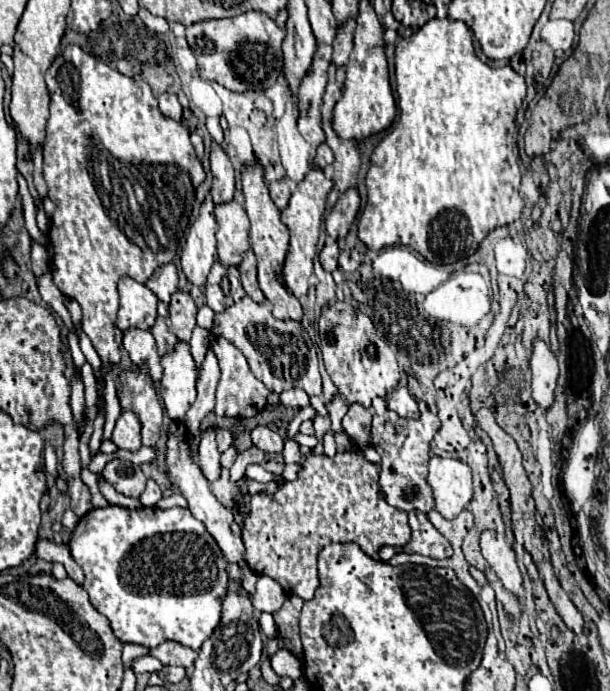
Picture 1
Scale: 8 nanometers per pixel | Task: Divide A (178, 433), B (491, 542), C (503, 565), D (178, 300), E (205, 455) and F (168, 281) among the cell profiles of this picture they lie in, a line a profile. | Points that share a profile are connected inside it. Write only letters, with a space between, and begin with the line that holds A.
A
B C
D
E
F

